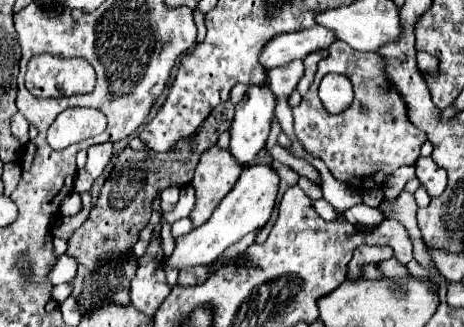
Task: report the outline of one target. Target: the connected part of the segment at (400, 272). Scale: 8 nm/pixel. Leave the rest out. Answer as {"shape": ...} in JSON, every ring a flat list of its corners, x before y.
{"shape":[[394,257,377,263,377,268,379,268,387,278,404,278,412,276,407,267,398,262]]}

